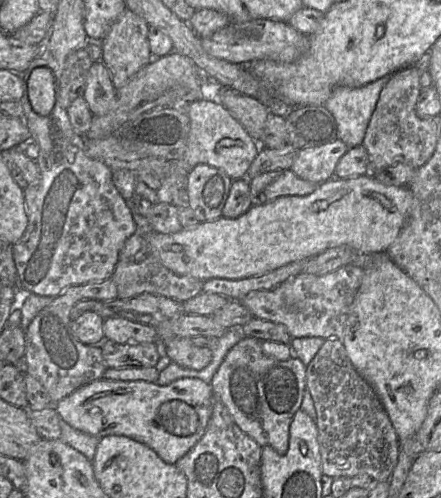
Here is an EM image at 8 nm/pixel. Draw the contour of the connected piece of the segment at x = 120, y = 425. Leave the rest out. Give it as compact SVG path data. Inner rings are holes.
M181 378L178 379L166 386L159 386L156 383L150 383L146 381L113 381L113 380L106 380L106 379L99 379L93 381L73 393L69 396L65 397L64 399L58 401L55 404L55 409L58 415L70 426L73 428L82 431L84 433L90 434L95 436L99 439L103 437L110 436L110 435L119 435L119 436L126 436L138 442L141 442L152 450L156 452L156 454L166 463L168 464L175 464L180 460L184 455L186 455L196 444L197 442L203 437L206 432L206 428L210 417L212 415L213 409L213 401L214 401L214 392L210 384L205 383L201 379L198 378Z

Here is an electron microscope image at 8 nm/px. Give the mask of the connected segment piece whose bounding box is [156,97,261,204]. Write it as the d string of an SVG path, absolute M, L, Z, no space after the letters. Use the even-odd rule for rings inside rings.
M200 98L187 104L184 109L190 119L186 151L181 159L170 160L170 175L160 180L162 185L156 191L158 203L172 203L173 186L176 186L177 190L187 189L188 173L199 163L223 170L233 181L247 179L249 167L261 148L217 99Z

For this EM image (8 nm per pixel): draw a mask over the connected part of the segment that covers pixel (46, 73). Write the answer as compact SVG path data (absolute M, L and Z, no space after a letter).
M37 67L28 80L28 98L33 110L47 116L55 104L55 77L51 69Z

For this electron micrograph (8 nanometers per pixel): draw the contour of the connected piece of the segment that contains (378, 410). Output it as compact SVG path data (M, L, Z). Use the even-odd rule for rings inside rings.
M326 339L307 365L306 389L310 392L316 410L322 474L334 479L368 475L374 482L388 482L399 455L396 431L377 394L352 365L340 339Z

